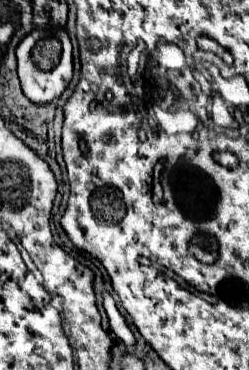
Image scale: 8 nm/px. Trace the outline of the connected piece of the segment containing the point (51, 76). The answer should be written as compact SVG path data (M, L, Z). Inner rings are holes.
M32 30L30 36L26 36L18 48L16 48L16 58L18 58L18 76L22 84L24 96L34 102L34 104L50 104L60 98L60 94L66 90L68 82L72 80L72 50L70 50L70 40L66 32L60 36L58 32L52 30ZM56 36L62 42L62 54L58 66L52 70L40 70L34 60L32 60L32 48L36 42Z

